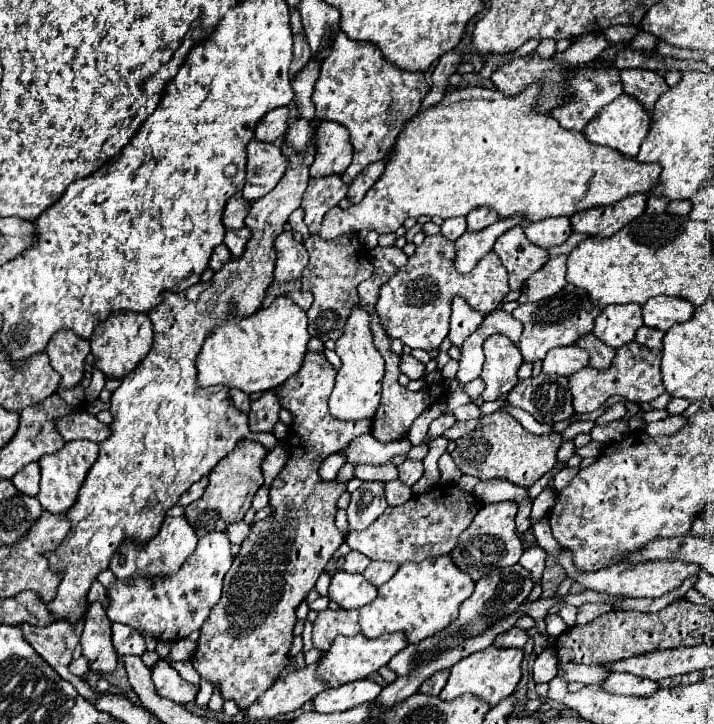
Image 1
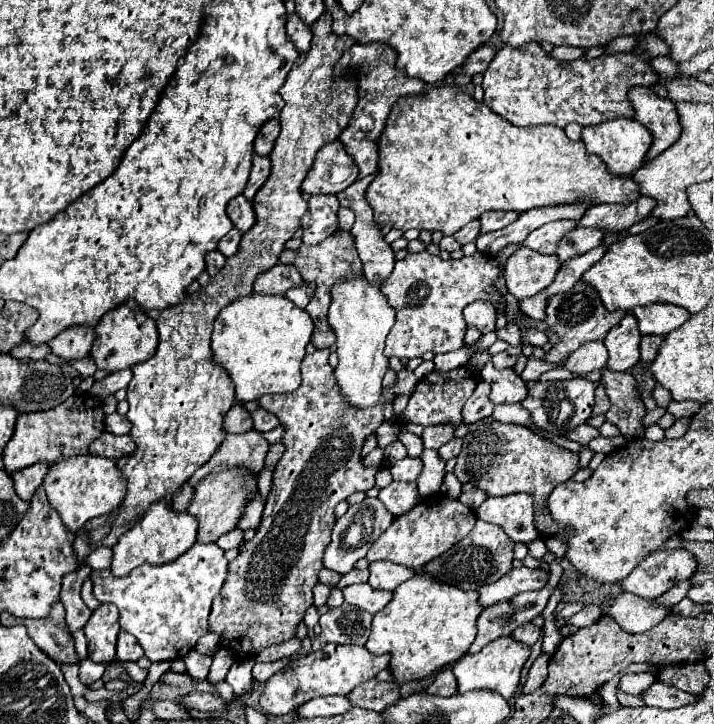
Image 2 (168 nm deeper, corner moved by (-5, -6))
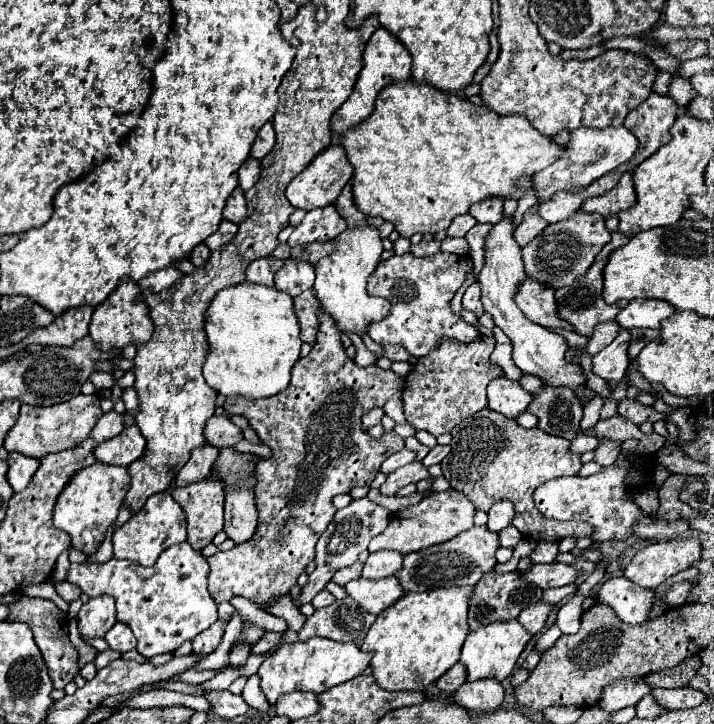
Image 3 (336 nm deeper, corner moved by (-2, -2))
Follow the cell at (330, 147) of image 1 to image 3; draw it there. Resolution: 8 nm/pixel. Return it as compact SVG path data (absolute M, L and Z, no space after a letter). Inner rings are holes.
M329 145L327 149L323 149L311 163L309 167L299 173L289 185L287 185L287 199L289 203L293 203L295 207L299 209L305 209L305 211L311 211L311 209L317 209L317 207L325 207L325 205L331 205L337 195L341 193L341 189L351 181L353 177L353 165L349 163L347 159L347 153L343 151L341 145Z

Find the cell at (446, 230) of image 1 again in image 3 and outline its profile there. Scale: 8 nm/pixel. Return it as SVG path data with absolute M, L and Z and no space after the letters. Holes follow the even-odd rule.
M469 213L457 215L457 217L453 219L453 223L451 223L451 227L447 229L447 235L449 235L449 237L465 237L467 231L469 231L471 227L475 227L475 225L477 225L477 221L475 221Z

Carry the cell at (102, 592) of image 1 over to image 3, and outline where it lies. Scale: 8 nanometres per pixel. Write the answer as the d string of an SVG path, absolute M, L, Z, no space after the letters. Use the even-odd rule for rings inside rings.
M65 581L61 587L57 587L55 589L57 593L59 593L59 597L61 599L65 599L67 603L71 603L71 601L77 601L79 597L81 597L81 589L79 587L75 587L73 583L69 583L69 581Z

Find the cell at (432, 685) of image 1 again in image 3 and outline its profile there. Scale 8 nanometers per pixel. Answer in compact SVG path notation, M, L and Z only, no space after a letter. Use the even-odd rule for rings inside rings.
M455 663L445 675L441 675L435 685L441 689L441 691L447 691L447 693L453 693L457 691L463 683L465 683L465 667L461 663Z

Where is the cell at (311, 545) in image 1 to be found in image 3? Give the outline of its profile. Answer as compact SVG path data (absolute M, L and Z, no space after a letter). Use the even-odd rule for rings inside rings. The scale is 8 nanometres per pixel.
M321 311L321 325L317 331L317 341L307 357L301 357L293 367L291 383L279 395L271 395L269 399L237 399L227 397L225 409L235 415L243 415L249 419L249 425L257 431L261 441L271 447L273 455L269 459L261 459L257 465L257 485L255 485L255 505L259 511L259 525L255 535L243 543L235 545L231 551L215 553L209 557L211 573L209 573L209 595L219 605L223 601L231 601L241 595L255 603L259 609L267 609L277 599L289 595L291 587L297 585L297 577L305 571L305 567L315 559L315 543L319 535L327 529L329 521L335 515L335 507L331 499L339 493L347 493L355 487L371 485L375 475L379 473L381 463L403 449L403 439L397 433L385 433L381 439L373 439L361 427L361 415L371 411L373 407L383 407L393 395L403 391L405 379L391 369L381 369L377 365L359 367L353 359L345 355L341 347L341 333L337 333L337 325L329 315Z

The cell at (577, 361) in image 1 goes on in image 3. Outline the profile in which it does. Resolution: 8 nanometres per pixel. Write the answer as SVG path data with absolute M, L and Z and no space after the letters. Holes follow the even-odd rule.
M609 321L609 323L601 323L601 325L597 325L595 331L593 331L593 335L589 337L589 343L587 343L585 351L587 351L591 357L597 355L603 347L607 347L607 345L615 339L617 331L619 331L619 325L617 325L615 321Z

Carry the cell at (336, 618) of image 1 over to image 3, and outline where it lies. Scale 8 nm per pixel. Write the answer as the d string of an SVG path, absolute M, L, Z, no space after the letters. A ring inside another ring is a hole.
M345 597L331 603L329 607L317 609L305 621L305 627L299 633L299 641L307 641L313 635L319 635L333 641L351 641L361 645L375 619L375 615L367 613L351 597Z

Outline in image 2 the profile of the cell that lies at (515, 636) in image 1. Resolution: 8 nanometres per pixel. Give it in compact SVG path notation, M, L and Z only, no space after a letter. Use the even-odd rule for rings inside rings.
M524 623L524 625L516 627L516 631L512 631L512 637L526 645L534 645L540 639L540 633L542 633L542 629L536 627L534 623Z

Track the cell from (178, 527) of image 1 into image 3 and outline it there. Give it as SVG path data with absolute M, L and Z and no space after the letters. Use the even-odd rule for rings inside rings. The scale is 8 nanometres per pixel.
M165 489L157 495L151 495L145 503L145 507L135 513L123 527L119 527L113 533L113 553L117 559L123 557L133 557L129 561L139 563L139 565L153 565L159 557L161 551L169 549L171 545L183 543L187 539L187 519L185 519L185 511L181 509L181 505L171 497L171 489Z

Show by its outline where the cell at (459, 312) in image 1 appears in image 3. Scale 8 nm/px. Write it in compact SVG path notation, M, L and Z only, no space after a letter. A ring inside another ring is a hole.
M471 283L463 295L463 309L467 311L473 311L477 317L481 317L485 311L483 311L483 305L481 305L481 291L479 291L479 283Z

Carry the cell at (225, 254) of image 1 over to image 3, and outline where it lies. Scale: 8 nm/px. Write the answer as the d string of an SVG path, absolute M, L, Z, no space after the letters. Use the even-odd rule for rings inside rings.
M201 243L201 245L197 245L197 247L191 251L191 255L189 255L189 261L191 261L195 267L199 267L201 263L209 261L209 255L211 255L209 247L207 247L205 243Z

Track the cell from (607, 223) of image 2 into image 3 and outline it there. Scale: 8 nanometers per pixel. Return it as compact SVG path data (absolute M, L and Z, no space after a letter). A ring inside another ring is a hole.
M625 173L615 189L611 189L601 197L587 199L581 205L581 209L587 213L599 213L603 217L609 217L609 215L617 215L619 211L631 209L635 203L637 203L637 195L635 195L633 179L631 179L631 173Z

